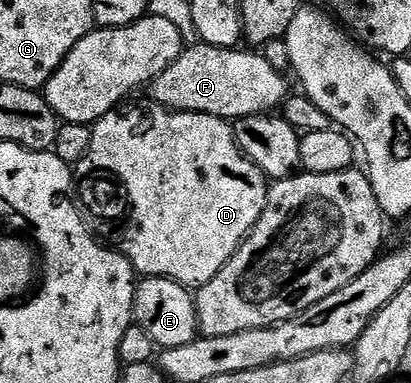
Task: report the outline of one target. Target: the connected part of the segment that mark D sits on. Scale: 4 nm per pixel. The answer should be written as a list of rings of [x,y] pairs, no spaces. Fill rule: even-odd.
[[[151,100],[145,102],[145,106],[121,105],[96,121],[92,126],[90,152],[86,152],[84,159],[74,167],[74,190],[92,233],[107,240],[128,258],[137,275],[145,278],[169,278],[183,286],[199,288],[214,280],[214,276],[218,276],[221,268],[232,259],[234,252],[243,244],[254,224],[258,224],[268,203],[270,180],[240,151],[233,127],[225,119],[215,118],[209,114],[181,114],[167,110],[165,106],[157,106]]]

